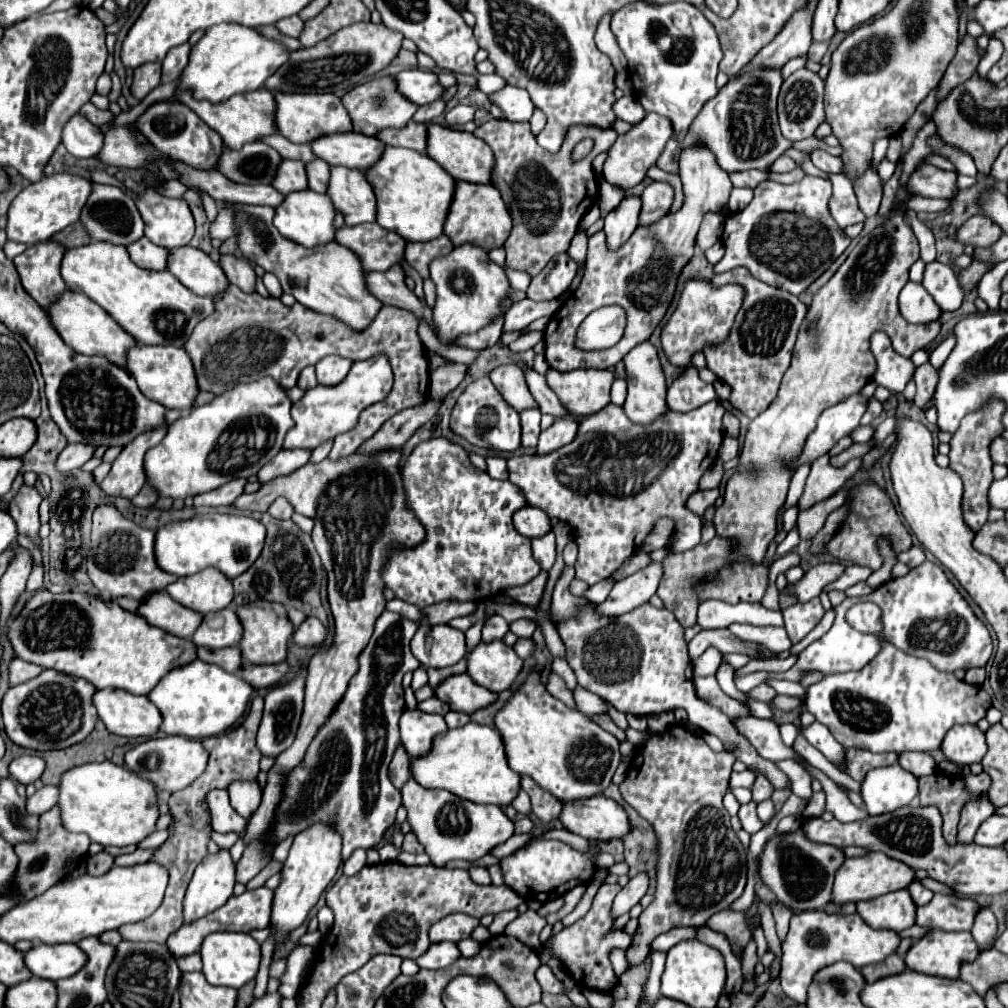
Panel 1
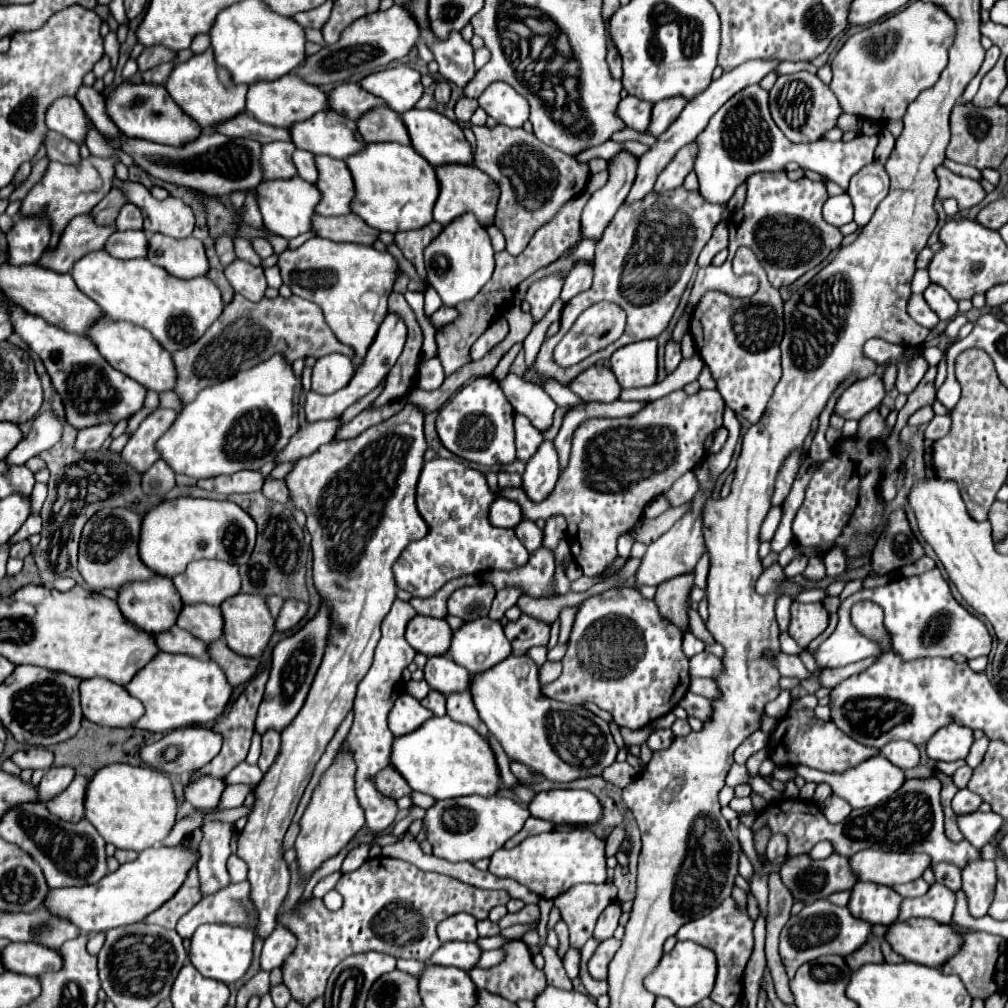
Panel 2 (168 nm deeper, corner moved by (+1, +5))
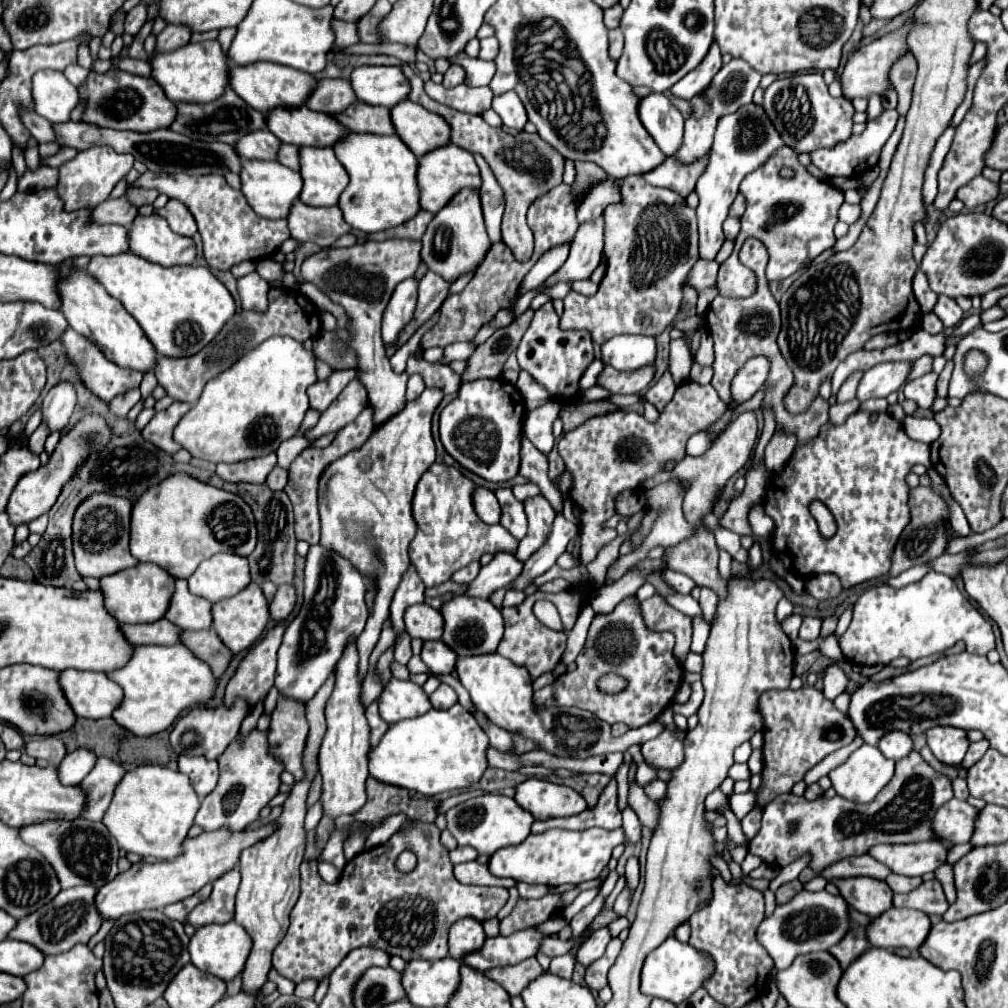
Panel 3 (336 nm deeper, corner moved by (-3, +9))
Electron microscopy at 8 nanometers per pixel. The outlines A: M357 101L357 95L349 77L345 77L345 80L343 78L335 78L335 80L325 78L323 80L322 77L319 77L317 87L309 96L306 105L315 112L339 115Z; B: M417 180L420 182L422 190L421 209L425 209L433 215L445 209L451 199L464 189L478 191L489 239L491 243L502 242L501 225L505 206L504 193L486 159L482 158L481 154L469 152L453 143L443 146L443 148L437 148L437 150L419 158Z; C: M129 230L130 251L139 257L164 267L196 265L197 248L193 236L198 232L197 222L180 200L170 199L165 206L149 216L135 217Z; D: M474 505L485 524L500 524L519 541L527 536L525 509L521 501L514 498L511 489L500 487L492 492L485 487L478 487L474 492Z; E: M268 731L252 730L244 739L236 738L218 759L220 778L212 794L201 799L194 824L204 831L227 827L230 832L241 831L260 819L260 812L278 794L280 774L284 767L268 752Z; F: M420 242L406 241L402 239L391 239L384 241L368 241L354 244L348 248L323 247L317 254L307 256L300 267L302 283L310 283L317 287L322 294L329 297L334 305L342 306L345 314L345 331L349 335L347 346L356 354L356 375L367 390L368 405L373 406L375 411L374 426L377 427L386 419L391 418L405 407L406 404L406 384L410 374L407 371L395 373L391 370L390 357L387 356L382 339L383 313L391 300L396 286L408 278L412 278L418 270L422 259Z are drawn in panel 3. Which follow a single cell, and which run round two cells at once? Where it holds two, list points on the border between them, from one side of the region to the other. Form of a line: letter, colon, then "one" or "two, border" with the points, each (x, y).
A: one
B: two, border (473, 153), (474, 162), (480, 171), (480, 191)
C: two, border (154, 213), (160, 215), (174, 231), (191, 237)
D: two, border (494, 492), (501, 510), (500, 523)
E: one
F: one

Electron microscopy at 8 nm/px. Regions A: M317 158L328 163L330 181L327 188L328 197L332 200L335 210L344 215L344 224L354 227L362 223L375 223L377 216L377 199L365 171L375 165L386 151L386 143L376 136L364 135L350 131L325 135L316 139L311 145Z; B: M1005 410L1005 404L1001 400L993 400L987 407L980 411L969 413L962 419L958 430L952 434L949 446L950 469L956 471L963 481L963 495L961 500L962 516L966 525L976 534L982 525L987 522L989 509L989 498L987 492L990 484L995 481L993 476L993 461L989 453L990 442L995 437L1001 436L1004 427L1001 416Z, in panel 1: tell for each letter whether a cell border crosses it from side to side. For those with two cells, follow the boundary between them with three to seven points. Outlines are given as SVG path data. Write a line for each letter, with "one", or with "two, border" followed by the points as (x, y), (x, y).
A: two, border (330, 167), (332, 165), (340, 165), (364, 171)
B: one

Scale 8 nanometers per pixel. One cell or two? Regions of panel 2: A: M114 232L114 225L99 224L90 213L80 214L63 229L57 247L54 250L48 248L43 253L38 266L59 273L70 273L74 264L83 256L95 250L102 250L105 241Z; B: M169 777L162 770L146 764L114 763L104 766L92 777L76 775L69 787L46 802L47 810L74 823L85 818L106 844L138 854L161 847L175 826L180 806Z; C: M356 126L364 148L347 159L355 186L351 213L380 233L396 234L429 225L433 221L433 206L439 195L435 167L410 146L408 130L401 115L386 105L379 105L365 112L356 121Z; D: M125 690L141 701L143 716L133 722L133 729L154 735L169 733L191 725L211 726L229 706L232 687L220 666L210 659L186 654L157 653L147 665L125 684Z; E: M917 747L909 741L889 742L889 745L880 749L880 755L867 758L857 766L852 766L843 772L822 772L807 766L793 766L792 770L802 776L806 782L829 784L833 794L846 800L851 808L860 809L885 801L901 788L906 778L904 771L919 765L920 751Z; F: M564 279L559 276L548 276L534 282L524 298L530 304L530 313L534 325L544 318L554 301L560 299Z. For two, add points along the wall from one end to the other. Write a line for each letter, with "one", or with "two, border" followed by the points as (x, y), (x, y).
A: one
B: two, border (90, 777), (85, 787), (84, 817)
C: two, border (364, 143), (393, 141), (409, 145)
D: one
E: two, border (880, 755), (886, 757), (903, 771)
F: one

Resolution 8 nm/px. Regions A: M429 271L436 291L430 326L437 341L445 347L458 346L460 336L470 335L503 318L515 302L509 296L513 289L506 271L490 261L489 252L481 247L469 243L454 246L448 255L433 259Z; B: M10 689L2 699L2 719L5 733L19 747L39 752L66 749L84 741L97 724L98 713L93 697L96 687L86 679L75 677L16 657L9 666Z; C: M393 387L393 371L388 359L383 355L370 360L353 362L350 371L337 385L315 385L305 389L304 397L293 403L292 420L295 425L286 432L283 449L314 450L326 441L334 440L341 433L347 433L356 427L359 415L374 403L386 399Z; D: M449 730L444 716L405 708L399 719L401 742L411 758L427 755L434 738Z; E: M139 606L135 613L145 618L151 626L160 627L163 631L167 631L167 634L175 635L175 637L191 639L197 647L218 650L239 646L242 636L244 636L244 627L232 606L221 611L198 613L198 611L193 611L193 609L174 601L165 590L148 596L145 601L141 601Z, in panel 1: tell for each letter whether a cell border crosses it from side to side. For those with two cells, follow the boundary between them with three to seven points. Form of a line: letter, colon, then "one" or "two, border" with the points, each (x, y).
A: one
B: two, border (45, 669), (33, 678), (11, 686)
C: one
D: one
E: two, border (204, 614), (197, 626), (191, 638)

